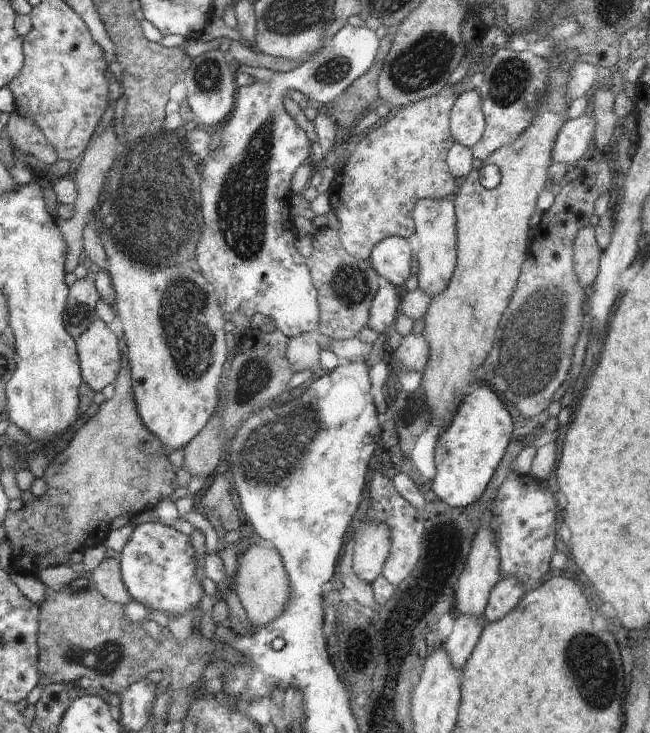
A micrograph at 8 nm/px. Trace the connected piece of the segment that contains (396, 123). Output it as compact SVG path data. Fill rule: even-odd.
M449 85L444 87L438 94L425 98L424 100L410 103L402 108L390 121L386 122L382 120L378 125L375 125L362 135L358 137L359 143L357 144L354 152L346 161L345 165L337 172L335 179L330 187L330 200L331 208L335 211L336 216L340 222L340 228L337 230L339 239L342 246L351 254L354 258L366 261L369 258L369 254L372 249L375 248L376 243L391 236L397 236L405 238L406 240L415 233L415 222L411 217L412 211L415 209L416 203L424 199L451 199L452 195L458 188L459 181L454 178L450 172L448 163L446 162L447 154L452 148L455 142L450 132L450 113L457 96L454 96L452 87Z

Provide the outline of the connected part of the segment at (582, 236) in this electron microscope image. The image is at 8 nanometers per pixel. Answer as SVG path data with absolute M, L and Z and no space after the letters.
M589 224L578 229L573 242L573 255L575 273L583 288L592 286L595 281L602 251L596 243L594 229Z

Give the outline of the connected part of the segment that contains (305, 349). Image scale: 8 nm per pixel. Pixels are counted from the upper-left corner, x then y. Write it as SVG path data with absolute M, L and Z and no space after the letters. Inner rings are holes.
M313 333L292 337L287 342L287 360L294 373L312 371L319 367L321 346Z

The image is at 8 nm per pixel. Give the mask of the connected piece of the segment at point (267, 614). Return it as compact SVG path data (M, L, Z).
M250 545L239 556L233 590L254 627L267 627L268 623L276 620L286 608L291 595L289 576L276 548L269 545Z

